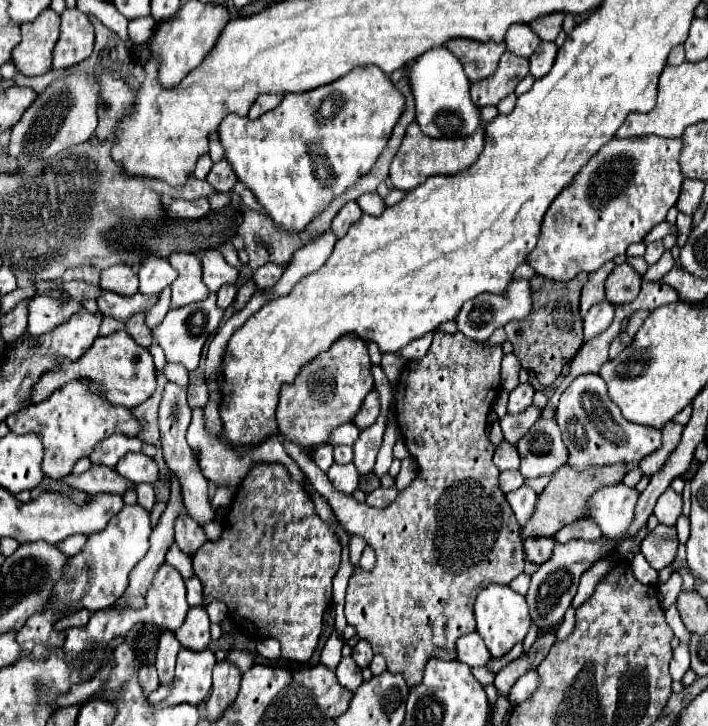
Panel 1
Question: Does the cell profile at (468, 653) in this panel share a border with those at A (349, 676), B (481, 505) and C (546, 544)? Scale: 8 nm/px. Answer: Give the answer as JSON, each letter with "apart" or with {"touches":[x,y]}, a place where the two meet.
{"A":"apart","B":{"touches":[456,640]},"C":"apart"}

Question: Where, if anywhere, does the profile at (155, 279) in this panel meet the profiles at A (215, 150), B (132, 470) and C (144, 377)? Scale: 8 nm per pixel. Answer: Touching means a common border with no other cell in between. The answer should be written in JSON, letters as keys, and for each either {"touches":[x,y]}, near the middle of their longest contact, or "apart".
{"A":"apart","B":"apart","C":"apart"}

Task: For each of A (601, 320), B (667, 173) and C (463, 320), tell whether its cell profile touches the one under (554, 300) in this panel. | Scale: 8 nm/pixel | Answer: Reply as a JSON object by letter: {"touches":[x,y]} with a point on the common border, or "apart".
{"A":{"touches":[583,329]},"B":{"touches":[561,280]},"C":{"touches":[531,305]}}

